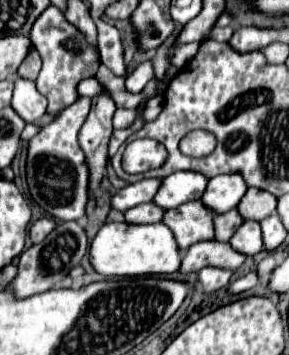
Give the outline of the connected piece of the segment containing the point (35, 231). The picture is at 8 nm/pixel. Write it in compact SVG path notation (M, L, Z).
M48 217L38 219L38 221L30 227L30 239L32 239L32 243L40 243L40 241L44 241L44 239L52 233L54 227L56 227L56 223L54 223L52 219L48 219Z

